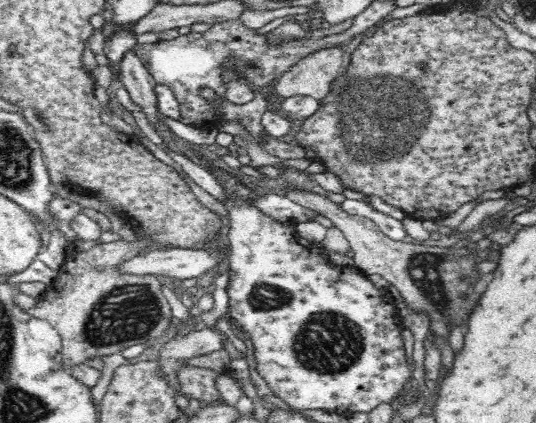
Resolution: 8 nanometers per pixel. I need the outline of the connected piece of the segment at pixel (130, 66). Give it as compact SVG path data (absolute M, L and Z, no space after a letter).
M128 50L124 58L118 64L121 75L120 84L126 87L130 100L142 108L150 127L156 128L158 132L168 132L169 128L160 121L162 115L158 111L158 101L154 86L157 82L144 66L144 63L135 55L133 50Z

